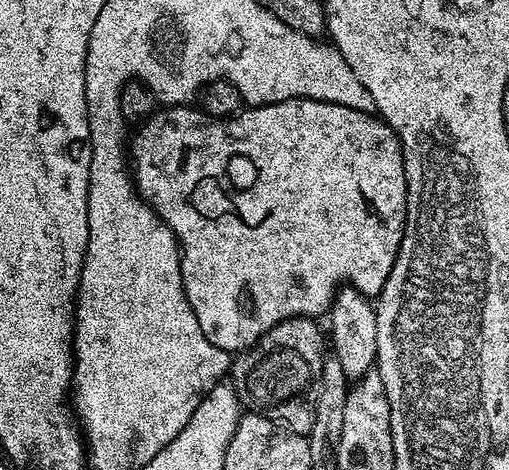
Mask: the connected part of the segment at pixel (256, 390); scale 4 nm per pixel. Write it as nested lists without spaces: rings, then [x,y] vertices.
[[[310,317],[301,319],[285,319],[283,323],[276,324],[268,333],[252,347],[237,356],[234,363],[234,376],[232,382],[234,392],[242,401],[243,408],[249,409],[253,414],[268,417],[274,423],[281,423],[287,431],[294,431],[297,435],[309,436],[314,420],[314,401],[308,397],[322,370],[322,343],[324,347],[324,331],[317,327],[315,320]]]

